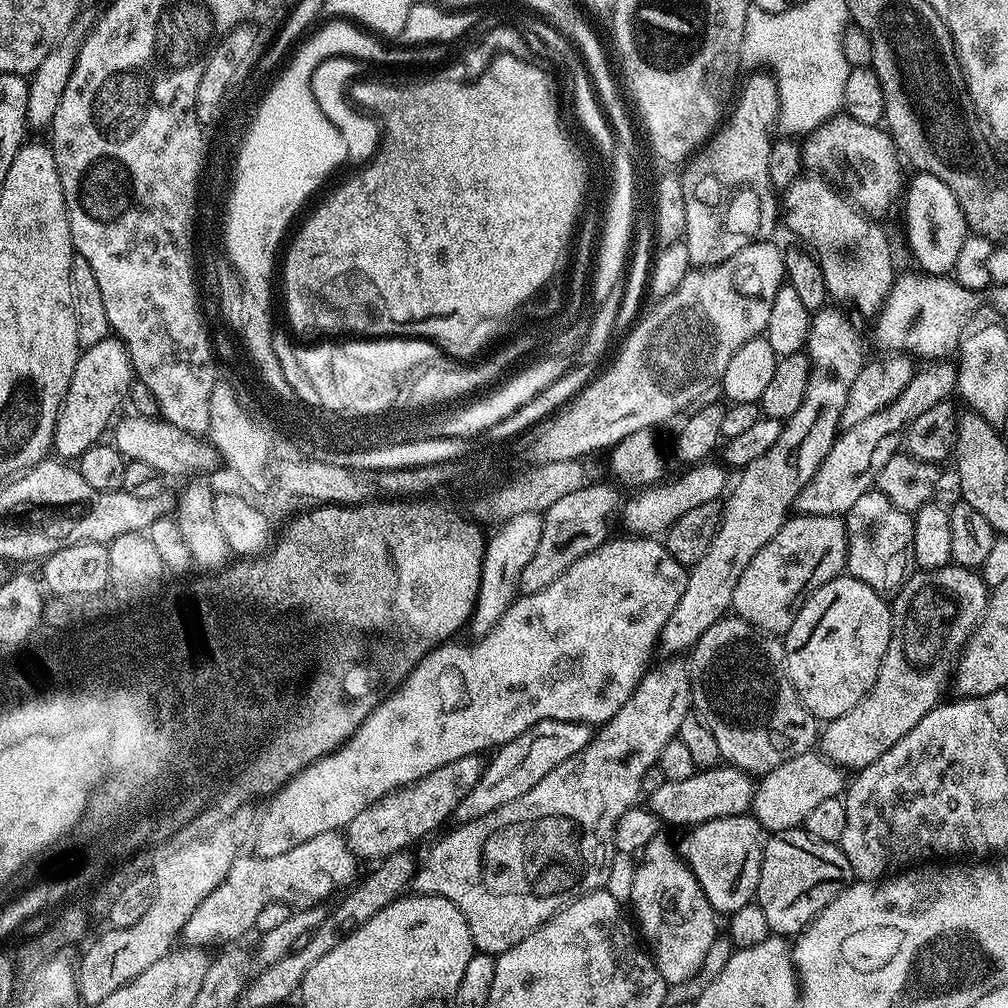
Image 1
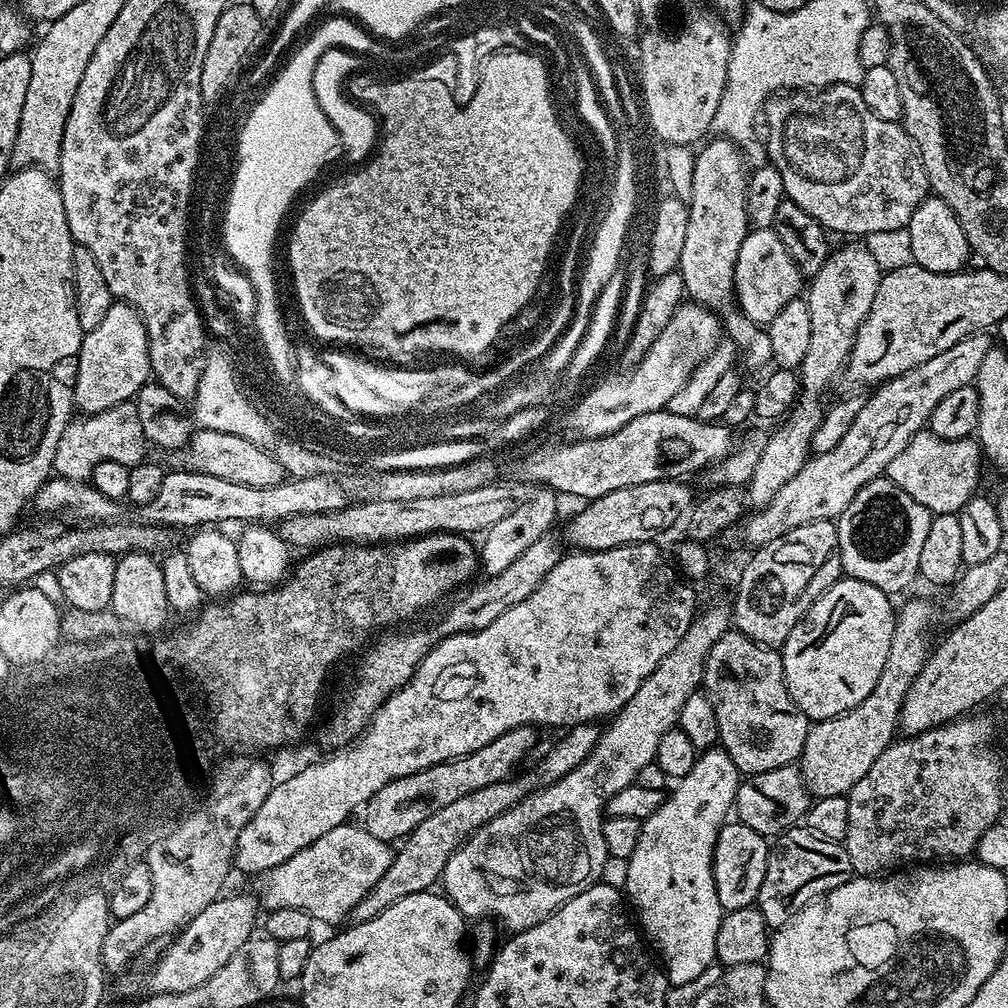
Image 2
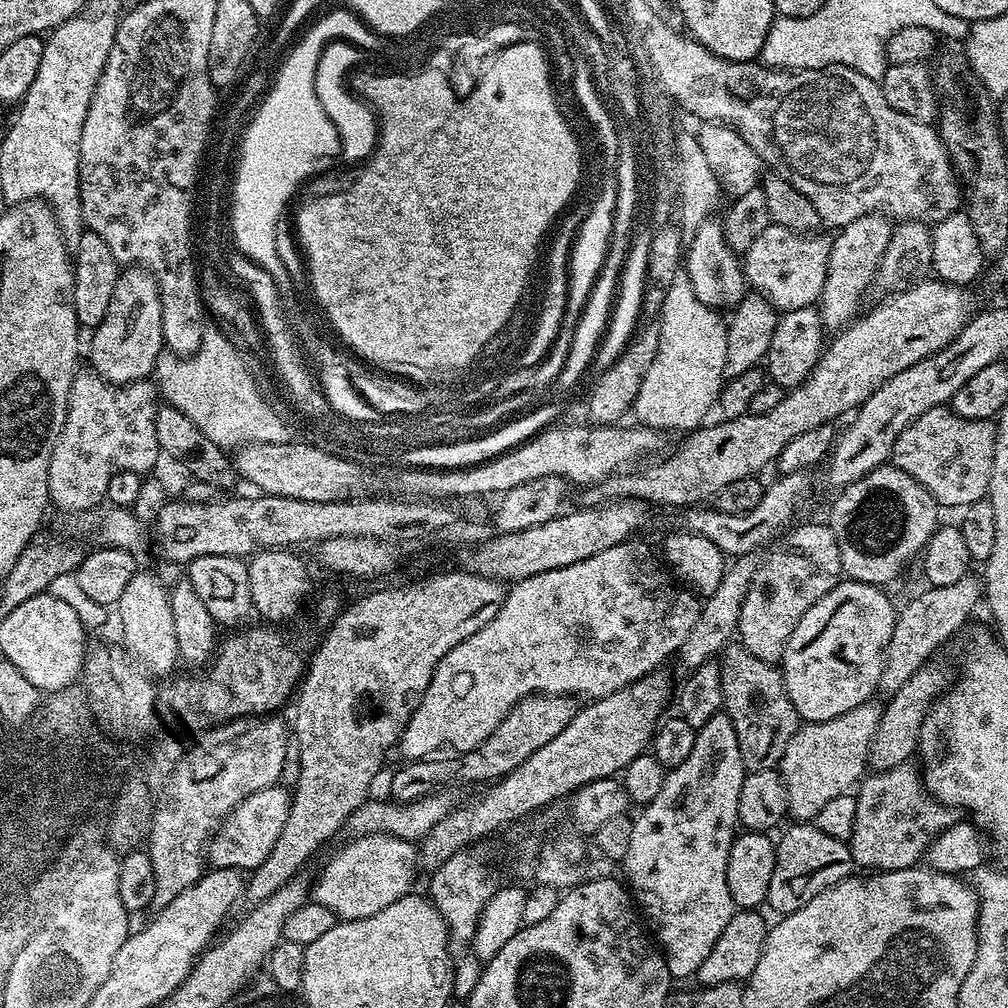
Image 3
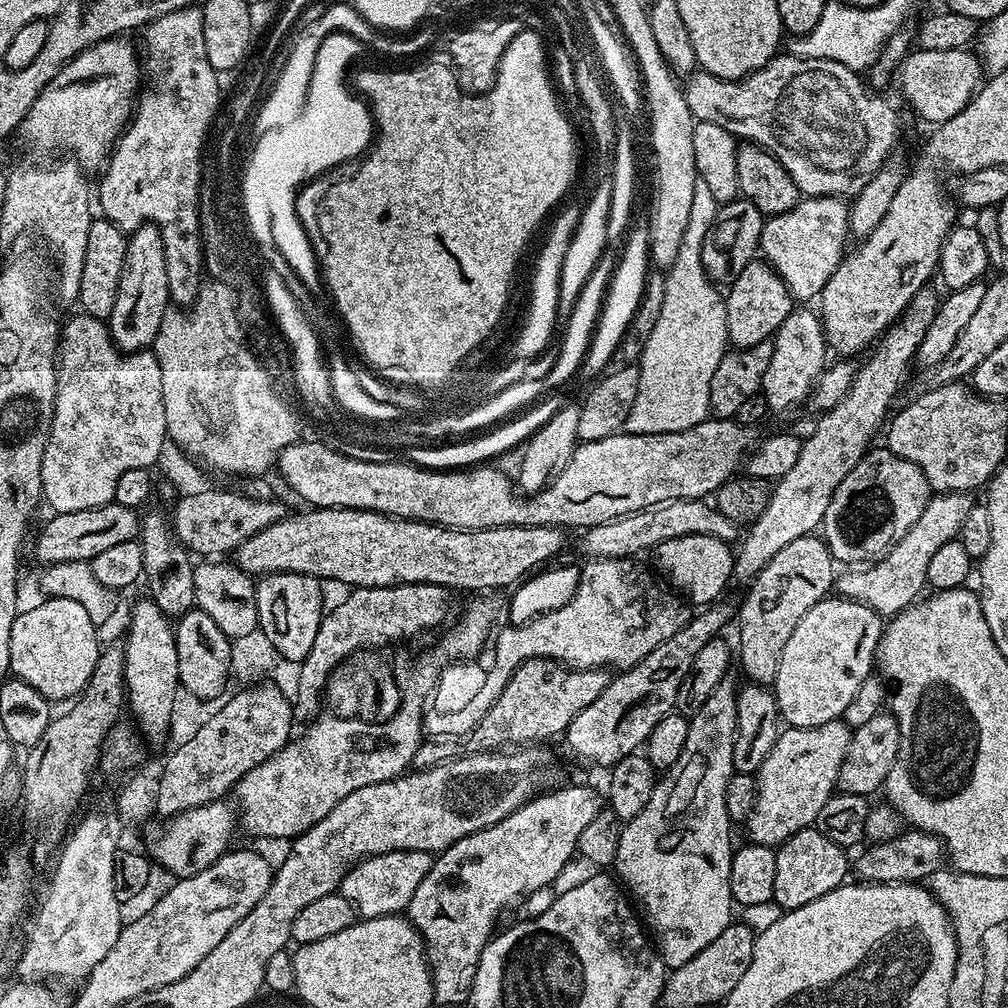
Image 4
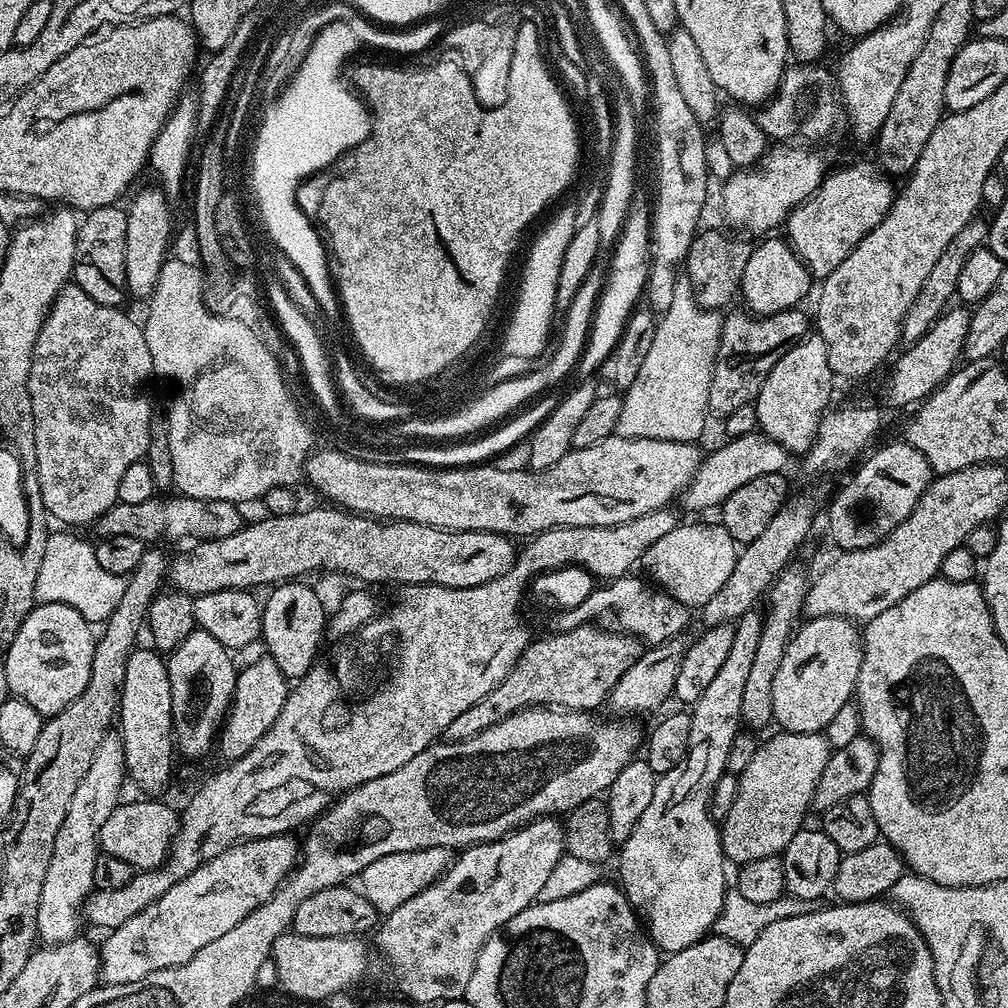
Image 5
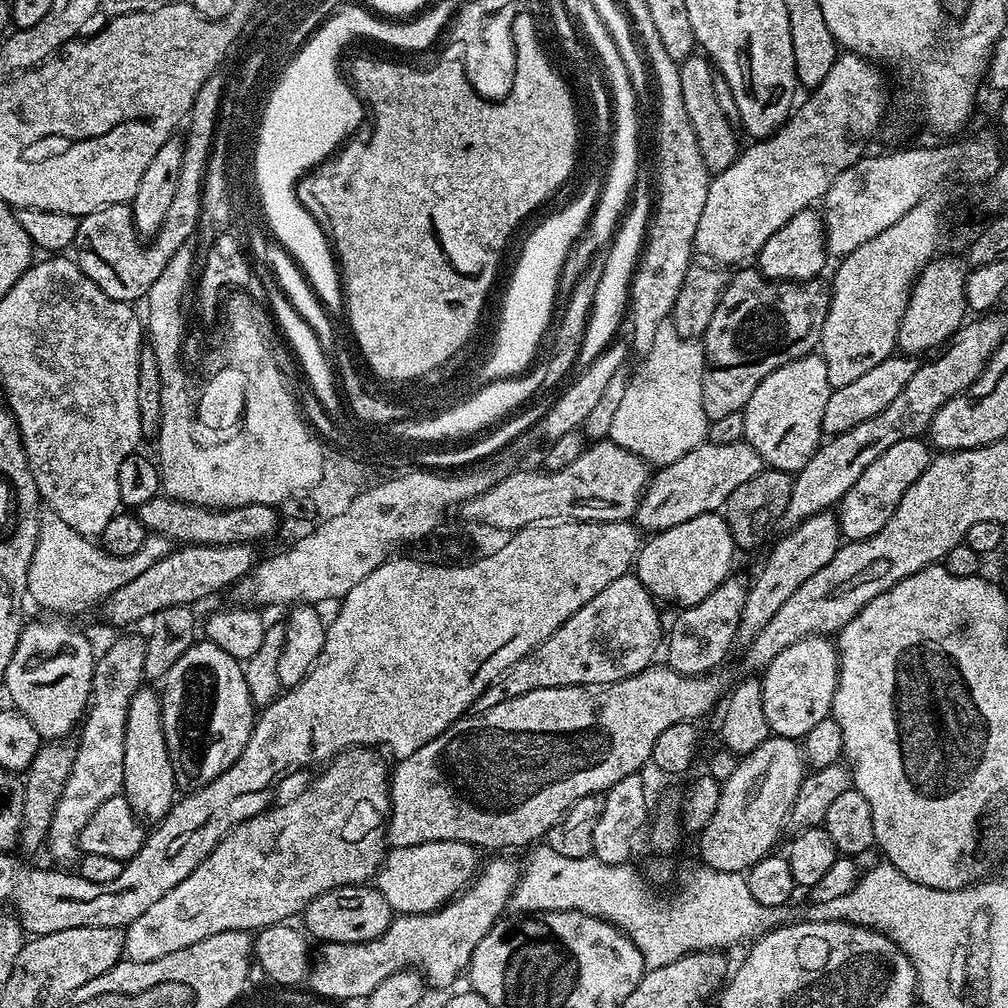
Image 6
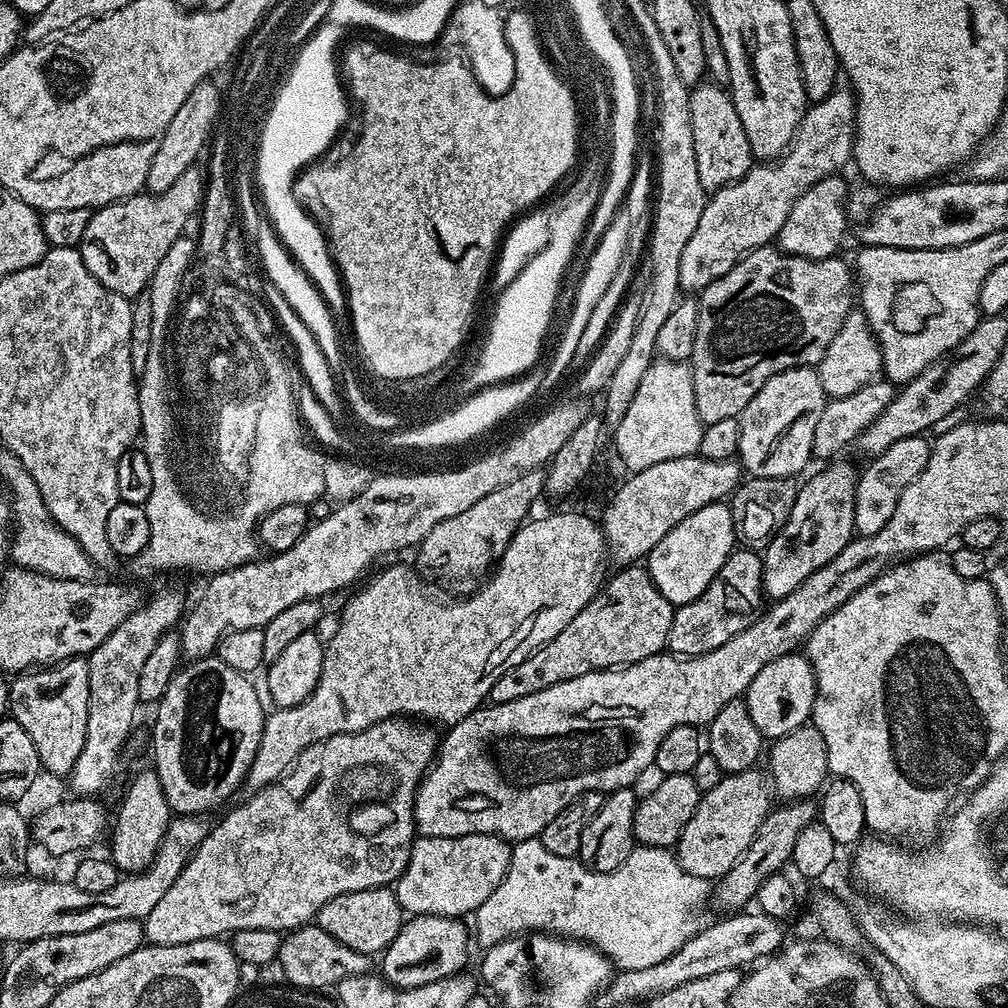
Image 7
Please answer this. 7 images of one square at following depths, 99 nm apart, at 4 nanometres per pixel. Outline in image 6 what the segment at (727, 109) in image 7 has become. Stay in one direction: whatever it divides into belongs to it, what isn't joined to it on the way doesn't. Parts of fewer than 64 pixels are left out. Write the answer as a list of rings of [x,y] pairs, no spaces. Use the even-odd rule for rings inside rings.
[[[693,54],[679,61],[682,78],[682,102],[686,105],[686,114],[690,117],[690,126],[694,126],[694,138],[698,138],[698,150],[702,150],[702,162],[709,173],[726,170],[736,161],[742,151],[742,143],[736,137],[737,129],[722,114],[714,94],[714,65],[707,55]]]

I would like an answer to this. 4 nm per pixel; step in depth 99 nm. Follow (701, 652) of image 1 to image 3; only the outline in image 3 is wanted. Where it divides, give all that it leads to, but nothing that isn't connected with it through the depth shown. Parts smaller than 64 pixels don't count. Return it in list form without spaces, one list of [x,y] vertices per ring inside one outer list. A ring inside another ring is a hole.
[[[733,642],[718,657],[722,674],[723,711],[734,722],[734,734],[738,734],[738,750],[742,750],[742,762],[748,772],[763,768],[776,768],[790,738],[802,721],[786,694],[784,678],[779,667],[767,664],[762,658],[754,658],[744,645]]]

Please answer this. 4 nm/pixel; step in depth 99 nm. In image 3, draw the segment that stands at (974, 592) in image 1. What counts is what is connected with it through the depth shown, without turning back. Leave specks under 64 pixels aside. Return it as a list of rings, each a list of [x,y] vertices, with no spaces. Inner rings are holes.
[[[876,702],[859,704],[854,710],[846,710],[846,714],[838,714],[838,718],[813,724],[804,722],[796,729],[778,765],[788,799],[788,816],[793,821],[815,821],[818,810],[830,798],[851,793],[857,787],[866,772],[870,742],[874,730],[878,730],[881,711],[881,705]]]

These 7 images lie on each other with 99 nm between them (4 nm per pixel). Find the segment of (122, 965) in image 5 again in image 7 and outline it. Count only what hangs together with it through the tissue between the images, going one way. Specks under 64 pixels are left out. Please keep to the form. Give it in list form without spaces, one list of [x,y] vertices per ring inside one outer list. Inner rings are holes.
[[[393,718],[378,722],[366,730],[358,730],[350,734],[334,734],[302,750],[295,764],[279,780],[275,780],[273,784],[267,784],[265,788],[255,789],[249,800],[242,801],[237,808],[229,807],[224,820],[218,821],[217,824],[213,823],[209,827],[206,838],[192,853],[192,857],[184,865],[182,874],[178,874],[174,886],[166,890],[162,902],[158,902],[158,906],[154,906],[154,910],[150,910],[150,914],[144,917],[142,923],[145,941],[158,946],[178,946],[182,942],[224,938],[238,930],[270,930],[284,934],[291,929],[303,928],[305,924],[315,921],[318,910],[322,910],[322,906],[330,902],[330,898],[338,898],[338,894],[395,885],[396,879],[403,874],[410,862],[412,841],[418,835],[416,790],[438,751],[438,736],[435,736],[428,728],[431,727],[421,726],[408,718]]]

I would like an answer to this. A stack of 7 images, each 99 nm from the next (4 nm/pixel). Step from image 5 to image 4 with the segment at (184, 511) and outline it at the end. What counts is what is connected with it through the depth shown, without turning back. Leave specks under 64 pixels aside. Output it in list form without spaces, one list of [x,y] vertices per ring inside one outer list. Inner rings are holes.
[[[115,502],[90,510],[57,512],[36,540],[36,560],[40,566],[62,562],[90,562],[102,550],[122,542],[130,542],[140,535],[141,513]]]

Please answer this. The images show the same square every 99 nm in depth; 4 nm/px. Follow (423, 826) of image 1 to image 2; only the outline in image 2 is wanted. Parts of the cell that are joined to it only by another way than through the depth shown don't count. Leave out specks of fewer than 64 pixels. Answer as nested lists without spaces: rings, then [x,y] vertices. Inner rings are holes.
[[[532,726],[506,730],[502,738],[494,738],[494,742],[482,746],[482,750],[474,750],[457,760],[447,760],[445,764],[406,774],[406,778],[386,782],[386,786],[382,786],[382,790],[378,790],[378,794],[374,794],[363,809],[363,827],[379,840],[403,841],[423,820],[430,818],[434,810],[442,810],[442,806],[450,806],[450,802],[463,798],[465,794],[474,794],[474,790],[482,790],[482,786],[509,779],[517,771],[516,763],[535,746],[536,732],[537,729]]]

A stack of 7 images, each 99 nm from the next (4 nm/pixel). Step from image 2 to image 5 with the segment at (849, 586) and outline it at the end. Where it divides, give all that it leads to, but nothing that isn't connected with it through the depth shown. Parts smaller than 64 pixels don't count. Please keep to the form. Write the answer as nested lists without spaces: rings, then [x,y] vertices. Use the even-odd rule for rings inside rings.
[[[844,616],[805,619],[789,640],[774,678],[773,721],[785,732],[823,733],[830,718],[853,699],[863,653],[862,632],[853,621]]]

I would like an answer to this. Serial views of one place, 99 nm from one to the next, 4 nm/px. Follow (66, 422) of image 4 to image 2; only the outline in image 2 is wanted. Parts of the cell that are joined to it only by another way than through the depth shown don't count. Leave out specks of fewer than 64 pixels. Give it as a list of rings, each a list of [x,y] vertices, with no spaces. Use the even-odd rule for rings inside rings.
[[[135,403],[119,404],[110,410],[84,414],[79,418],[69,420],[54,454],[52,466],[59,479],[88,482],[98,462],[122,462],[131,466],[145,460],[146,441]]]

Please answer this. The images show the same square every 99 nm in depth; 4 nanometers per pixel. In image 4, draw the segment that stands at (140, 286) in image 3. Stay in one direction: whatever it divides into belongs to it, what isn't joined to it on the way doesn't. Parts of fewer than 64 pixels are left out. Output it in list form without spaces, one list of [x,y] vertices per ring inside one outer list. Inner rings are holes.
[[[155,223],[143,224],[127,237],[124,245],[124,265],[118,278],[118,290],[114,298],[114,310],[110,310],[108,333],[121,352],[138,352],[147,349],[155,341],[162,318],[170,311],[166,254],[162,234]]]

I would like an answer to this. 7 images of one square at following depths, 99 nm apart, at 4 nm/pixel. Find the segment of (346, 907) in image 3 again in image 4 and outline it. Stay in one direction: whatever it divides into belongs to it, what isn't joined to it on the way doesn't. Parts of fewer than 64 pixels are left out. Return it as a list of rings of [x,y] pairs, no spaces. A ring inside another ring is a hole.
[[[391,852],[381,856],[365,856],[344,875],[338,891],[365,920],[403,913],[410,898],[414,898],[414,890],[418,890],[418,882],[426,878],[433,859],[430,852]]]

